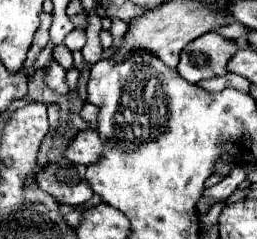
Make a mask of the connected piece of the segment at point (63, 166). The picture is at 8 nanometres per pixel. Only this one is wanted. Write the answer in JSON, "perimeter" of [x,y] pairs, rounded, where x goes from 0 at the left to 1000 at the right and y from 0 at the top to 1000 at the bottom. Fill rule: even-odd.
{"perimeter":[[[257,661],[195,678],[171,720],[148,728],[148,778],[202,812],[233,854],[311,862],[358,828],[358,787],[335,762],[335,695],[280,686]]]}

